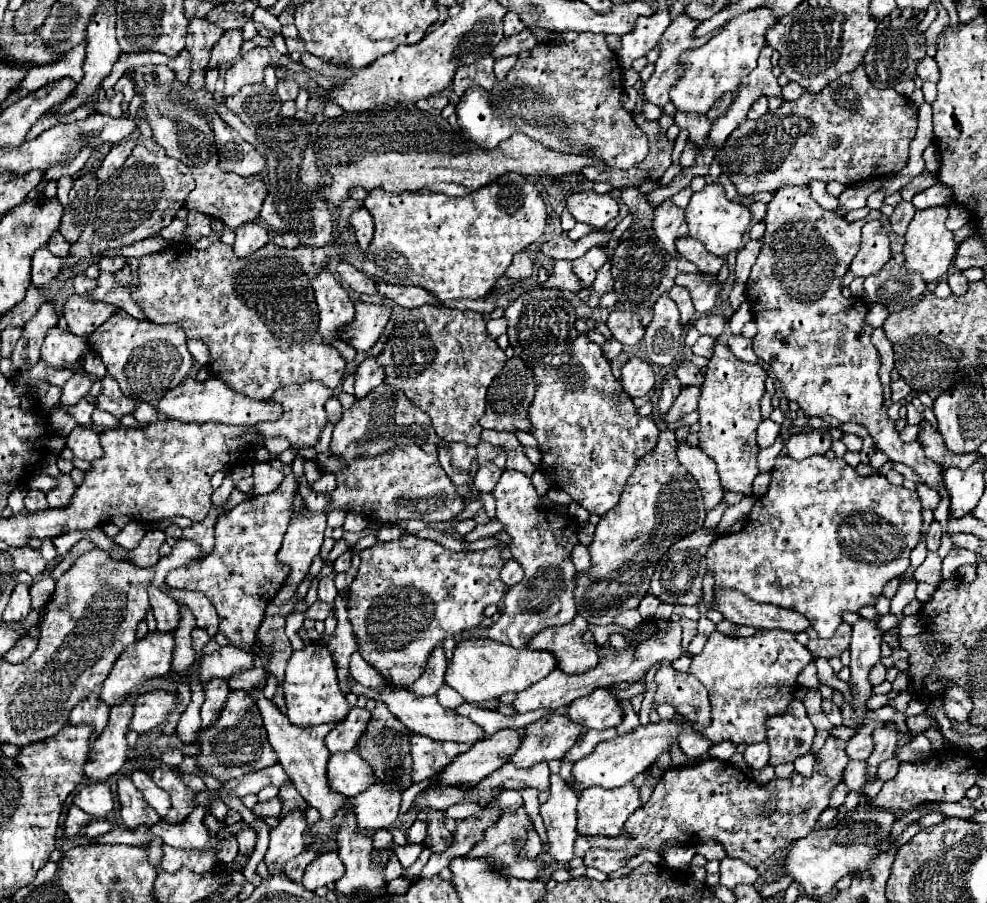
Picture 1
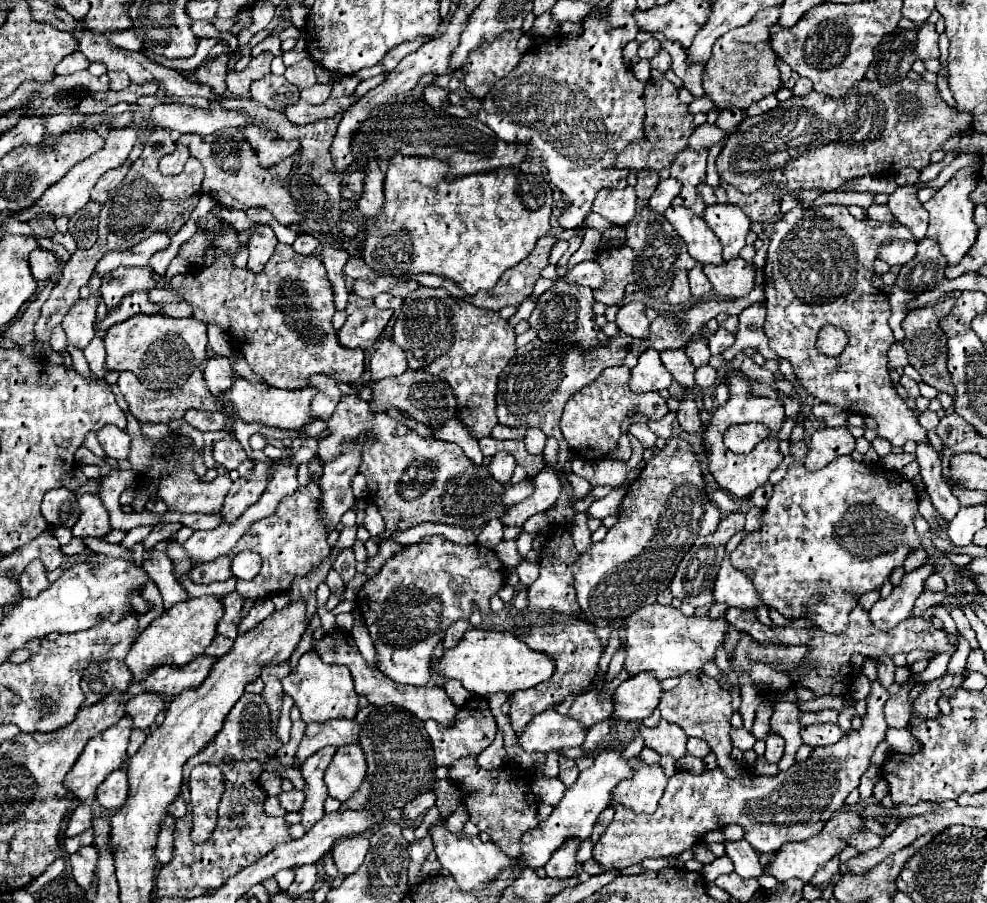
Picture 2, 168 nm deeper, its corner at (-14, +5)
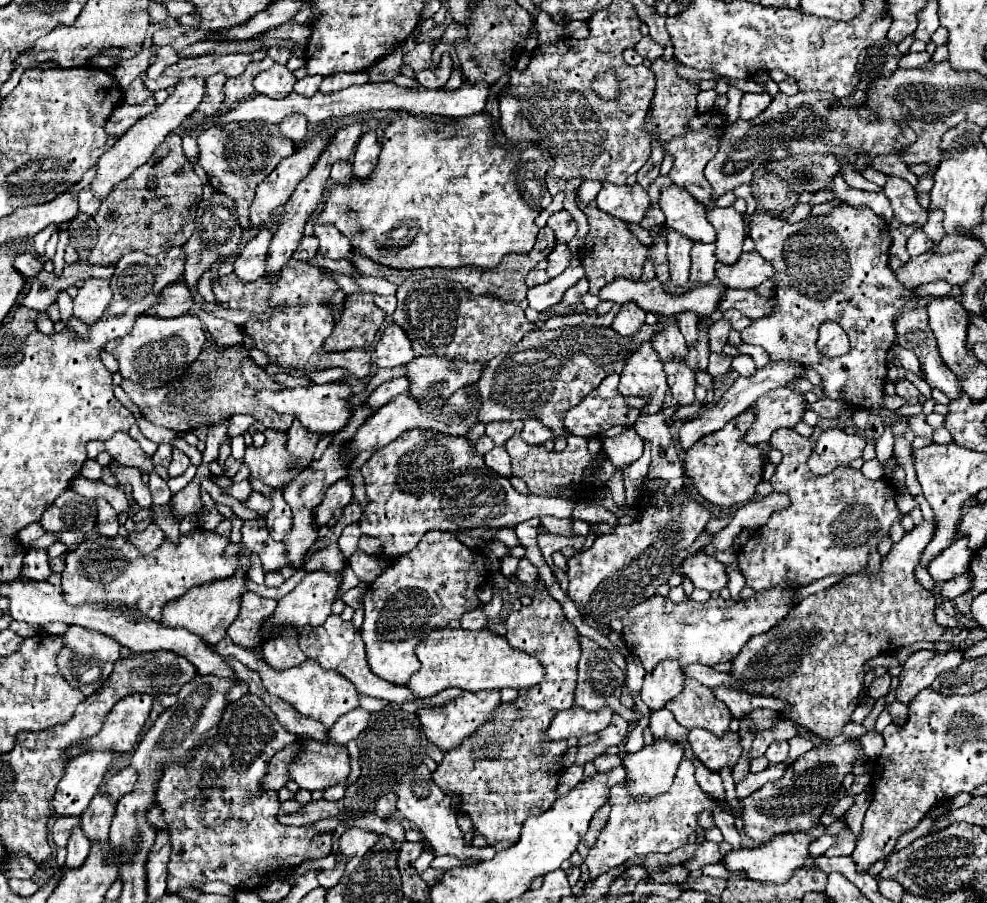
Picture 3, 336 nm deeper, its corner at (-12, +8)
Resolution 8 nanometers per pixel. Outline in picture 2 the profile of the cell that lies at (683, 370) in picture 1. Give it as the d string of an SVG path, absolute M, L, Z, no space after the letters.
M693 340L693 342L689 342L689 344L685 346L685 352L687 352L687 356L689 356L689 360L693 362L695 368L707 364L707 362L709 362L709 356L711 356L711 352L709 352L709 348L707 348L707 344L705 344L703 340Z

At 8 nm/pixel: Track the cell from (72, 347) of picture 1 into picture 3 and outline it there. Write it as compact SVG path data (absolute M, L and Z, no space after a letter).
M89 279L79 289L79 295L73 299L73 315L85 325L93 325L105 311L111 301L109 281Z

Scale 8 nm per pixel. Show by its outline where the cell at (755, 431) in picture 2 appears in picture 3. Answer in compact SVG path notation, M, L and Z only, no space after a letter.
M781 387L757 399L753 409L757 411L757 417L743 439L749 445L759 445L769 441L773 431L781 427L795 427L795 423L801 421L805 411L805 397L799 391Z

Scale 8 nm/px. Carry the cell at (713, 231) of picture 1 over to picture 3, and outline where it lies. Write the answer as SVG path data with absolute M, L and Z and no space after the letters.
M715 207L707 209L707 221L715 227L717 231L717 249L715 257L717 261L731 265L739 259L743 253L743 239L745 239L745 229L743 229L743 215L735 211L733 207Z

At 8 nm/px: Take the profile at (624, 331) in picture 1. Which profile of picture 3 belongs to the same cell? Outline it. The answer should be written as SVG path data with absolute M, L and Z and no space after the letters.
M623 303L621 311L617 313L615 321L613 321L613 329L619 335L635 335L637 329L645 323L645 311L641 307L637 307L637 303Z

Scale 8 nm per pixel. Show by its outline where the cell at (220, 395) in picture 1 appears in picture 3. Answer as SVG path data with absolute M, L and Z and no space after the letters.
M323 383L323 385L309 385L309 387L297 387L297 389L283 389L283 391L257 391L255 395L265 407L277 411L279 415L293 415L297 421L301 421L303 427L307 427L313 433L333 433L347 425L347 419L351 415L349 411L349 397L351 389L347 383Z

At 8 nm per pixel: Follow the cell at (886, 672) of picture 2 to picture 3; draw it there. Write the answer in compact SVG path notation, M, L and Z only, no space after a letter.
M885 673L885 675L873 679L871 689L869 689L869 697L873 697L873 699L881 699L881 697L885 697L885 695L889 693L889 689L891 689L891 675Z

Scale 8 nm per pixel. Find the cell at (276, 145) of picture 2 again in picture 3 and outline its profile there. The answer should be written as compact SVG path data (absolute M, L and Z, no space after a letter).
M287 115L279 125L279 135L299 143L307 135L307 119L301 119L301 115Z

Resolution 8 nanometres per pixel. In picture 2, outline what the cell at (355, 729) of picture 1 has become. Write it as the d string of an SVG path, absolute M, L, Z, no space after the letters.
M331 720L323 724L309 724L303 740L299 742L293 768L299 768L311 754L317 750L333 744L333 746L345 746L355 744L359 740L361 726L355 720Z

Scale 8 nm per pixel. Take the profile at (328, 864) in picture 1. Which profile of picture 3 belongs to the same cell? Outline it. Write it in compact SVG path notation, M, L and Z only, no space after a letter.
M351 827L339 839L339 853L345 859L361 857L373 847L373 841L377 841L377 833L367 831L367 829L359 829L359 827Z

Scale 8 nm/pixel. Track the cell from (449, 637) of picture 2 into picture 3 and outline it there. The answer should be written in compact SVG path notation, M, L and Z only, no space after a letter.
M481 609L469 611L469 613L465 613L465 615L461 617L461 627L463 627L463 629L483 629L485 623L487 623L487 617L483 615Z

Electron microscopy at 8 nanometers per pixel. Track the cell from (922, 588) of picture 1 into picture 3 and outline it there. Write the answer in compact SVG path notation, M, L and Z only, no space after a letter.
M957 537L955 543L951 543L937 559L933 559L933 563L929 563L929 573L931 577L939 583L939 581L949 581L961 573L969 571L969 563L971 563L971 549L967 547L967 539L965 537Z

